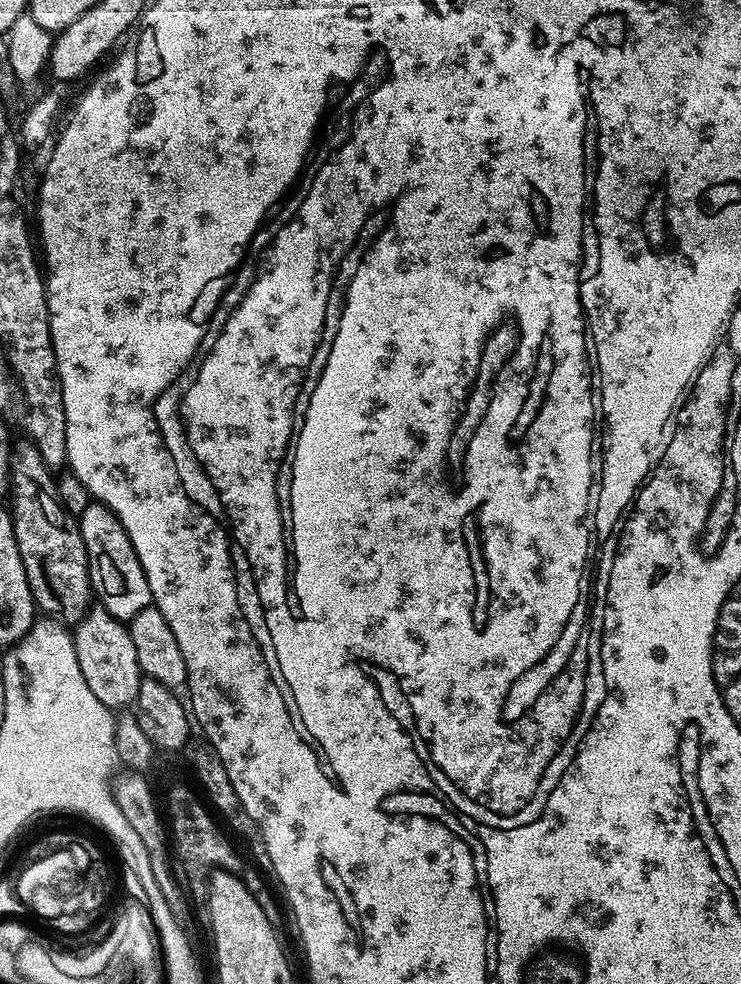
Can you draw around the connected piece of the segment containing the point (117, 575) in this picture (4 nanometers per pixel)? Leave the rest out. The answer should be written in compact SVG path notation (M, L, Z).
M88 502L78 513L82 542L88 555L88 572L91 591L98 598L99 607L105 608L110 615L119 620L130 622L134 614L152 604L150 582L142 570L142 562L130 542L130 534L122 526L120 519L106 505Z

